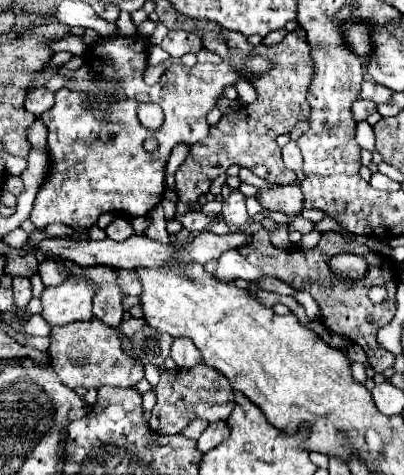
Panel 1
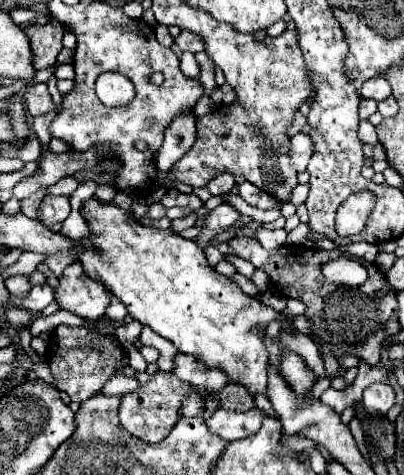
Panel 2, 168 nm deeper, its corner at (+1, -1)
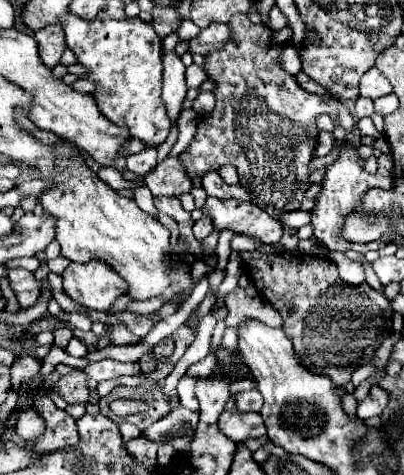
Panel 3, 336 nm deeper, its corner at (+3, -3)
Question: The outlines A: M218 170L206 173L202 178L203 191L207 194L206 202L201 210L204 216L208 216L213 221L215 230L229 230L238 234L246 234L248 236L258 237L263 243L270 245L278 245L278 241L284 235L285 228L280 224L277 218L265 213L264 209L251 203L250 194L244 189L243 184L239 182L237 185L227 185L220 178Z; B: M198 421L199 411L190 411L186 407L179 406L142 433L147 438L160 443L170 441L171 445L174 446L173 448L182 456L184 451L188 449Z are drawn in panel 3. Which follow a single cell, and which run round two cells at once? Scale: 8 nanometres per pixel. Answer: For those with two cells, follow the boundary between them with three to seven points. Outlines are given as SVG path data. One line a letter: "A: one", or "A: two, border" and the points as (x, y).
A: two, border (207, 196), (212, 195), (222, 199), (238, 198), (250, 202)
B: one

